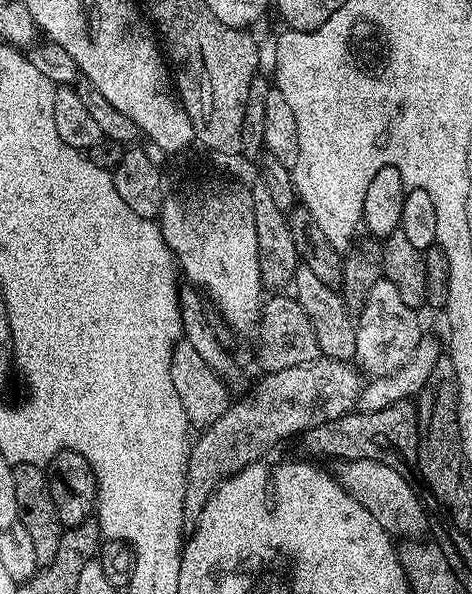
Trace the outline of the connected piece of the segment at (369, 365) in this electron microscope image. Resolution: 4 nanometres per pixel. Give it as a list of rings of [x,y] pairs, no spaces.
[[[382,278],[374,289],[370,289],[370,297],[366,297],[364,307],[358,313],[356,323],[356,357],[355,362],[372,377],[394,373],[416,353],[420,344],[420,319],[417,312],[406,301],[402,301],[398,289],[389,279]]]

